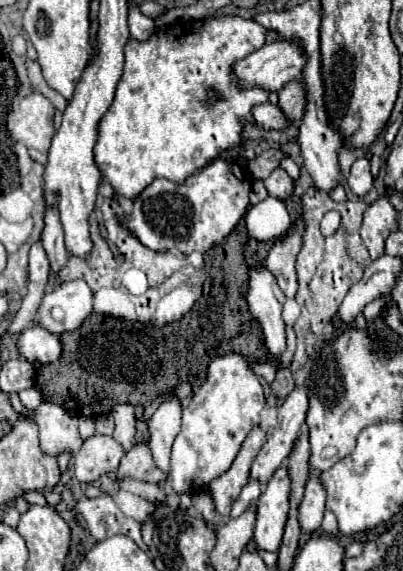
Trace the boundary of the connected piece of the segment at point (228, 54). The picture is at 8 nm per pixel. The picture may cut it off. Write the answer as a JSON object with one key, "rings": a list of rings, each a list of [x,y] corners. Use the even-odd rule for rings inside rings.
{"rings":[[[240,16],[206,18],[202,20],[202,27],[189,27],[190,34],[187,33],[187,24],[176,22],[169,25],[164,32],[154,32],[148,42],[128,40],[126,44],[124,74],[118,82],[112,106],[100,120],[98,142],[94,148],[94,162],[102,172],[102,180],[112,186],[116,196],[136,200],[144,192],[144,188],[152,184],[156,178],[166,178],[170,182],[184,184],[184,180],[192,176],[196,170],[210,164],[230,146],[240,144],[240,132],[242,132],[240,118],[252,122],[250,110],[256,104],[268,100],[268,92],[240,92],[236,86],[230,86],[232,84],[230,66],[236,60],[242,60],[244,56],[252,54],[256,48],[264,46],[266,32],[264,28],[260,28],[258,22],[244,20]],[[208,88],[216,88],[218,92],[222,92],[224,100],[210,104]]]}

